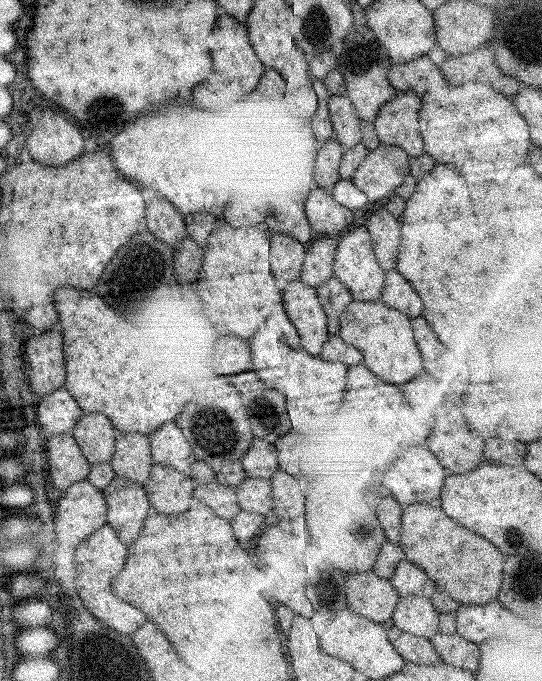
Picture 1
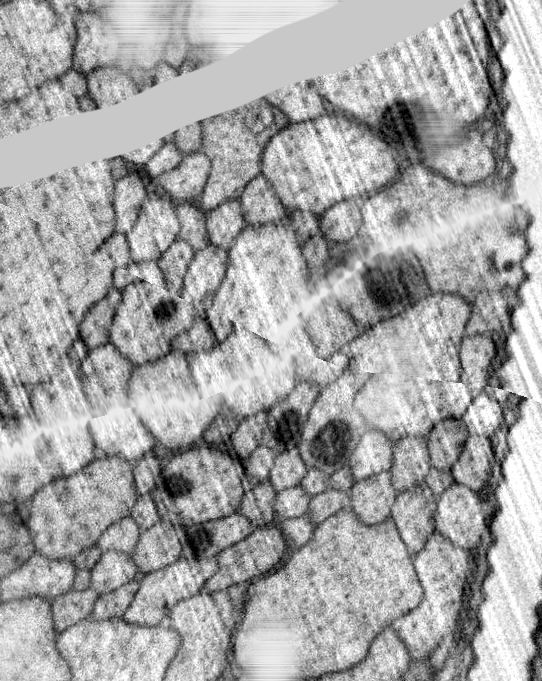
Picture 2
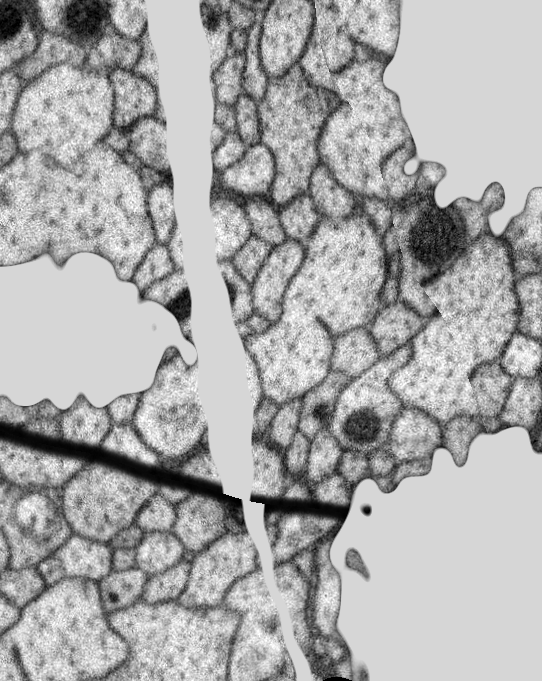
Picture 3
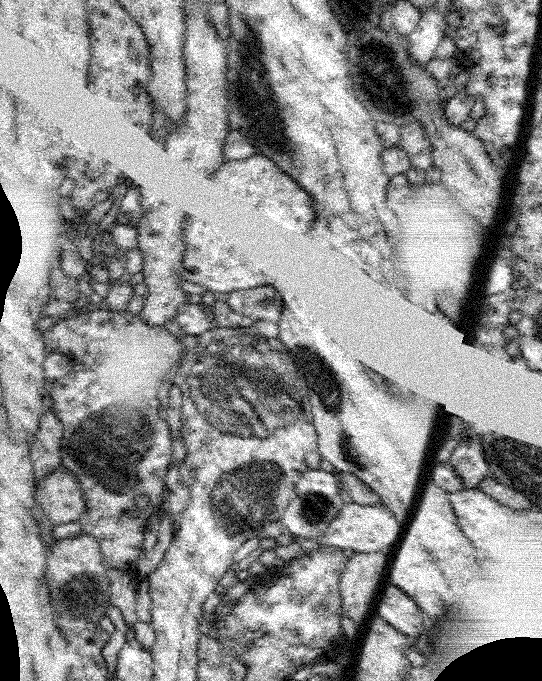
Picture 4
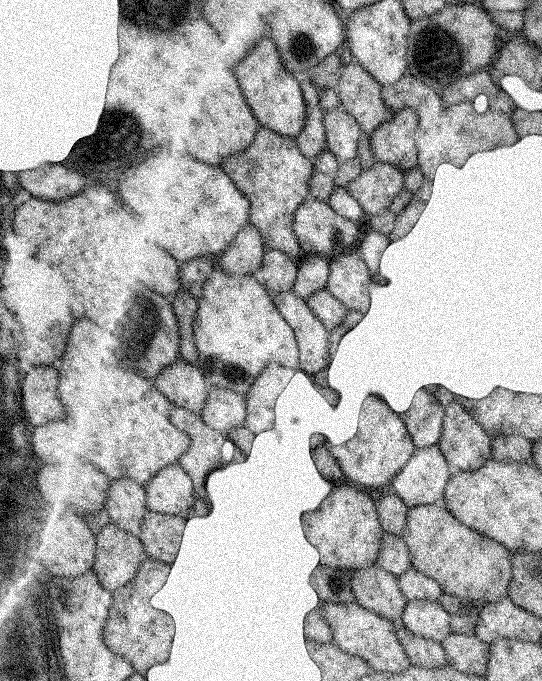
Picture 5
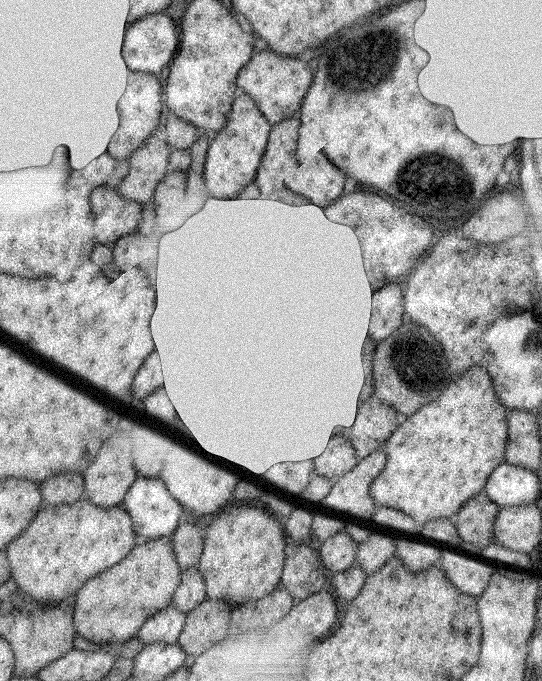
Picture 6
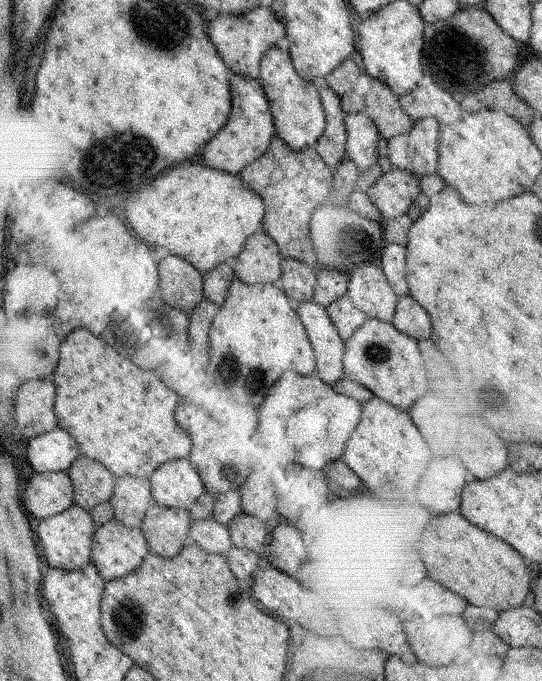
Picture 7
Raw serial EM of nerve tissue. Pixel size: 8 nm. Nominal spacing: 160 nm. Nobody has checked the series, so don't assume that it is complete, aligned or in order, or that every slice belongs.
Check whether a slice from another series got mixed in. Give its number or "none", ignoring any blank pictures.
4

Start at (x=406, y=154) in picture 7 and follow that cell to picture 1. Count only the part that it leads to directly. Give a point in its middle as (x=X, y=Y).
(x=397, y=122)

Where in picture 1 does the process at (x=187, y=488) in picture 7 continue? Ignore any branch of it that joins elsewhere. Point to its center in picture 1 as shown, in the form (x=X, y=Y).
(x=170, y=449)

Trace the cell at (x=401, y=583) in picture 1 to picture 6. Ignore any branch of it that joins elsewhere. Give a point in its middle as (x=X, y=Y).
(x=166, y=626)

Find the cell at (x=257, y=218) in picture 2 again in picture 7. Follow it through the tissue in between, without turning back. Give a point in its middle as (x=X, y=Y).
(x=259, y=263)

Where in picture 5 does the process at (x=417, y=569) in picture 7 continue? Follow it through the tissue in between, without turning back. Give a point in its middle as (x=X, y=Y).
(x=393, y=556)

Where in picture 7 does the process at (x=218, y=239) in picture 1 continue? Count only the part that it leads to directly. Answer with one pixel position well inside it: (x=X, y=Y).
(x=256, y=337)

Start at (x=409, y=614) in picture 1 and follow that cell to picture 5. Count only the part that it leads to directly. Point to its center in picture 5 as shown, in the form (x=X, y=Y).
(x=427, y=619)

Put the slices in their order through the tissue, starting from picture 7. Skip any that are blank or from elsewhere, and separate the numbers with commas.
7, 6, 5, 3, 2, 1

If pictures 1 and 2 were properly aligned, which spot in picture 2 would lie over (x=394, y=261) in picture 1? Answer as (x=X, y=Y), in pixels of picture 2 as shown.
(x=116, y=217)

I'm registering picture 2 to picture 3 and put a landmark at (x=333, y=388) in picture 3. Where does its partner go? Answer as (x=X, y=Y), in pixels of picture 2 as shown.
(x=301, y=409)

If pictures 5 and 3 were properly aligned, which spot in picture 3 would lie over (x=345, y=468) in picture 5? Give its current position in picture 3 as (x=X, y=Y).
(x=198, y=441)

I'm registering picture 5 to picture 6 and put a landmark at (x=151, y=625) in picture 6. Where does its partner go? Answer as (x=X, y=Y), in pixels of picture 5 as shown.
(x=434, y=589)

